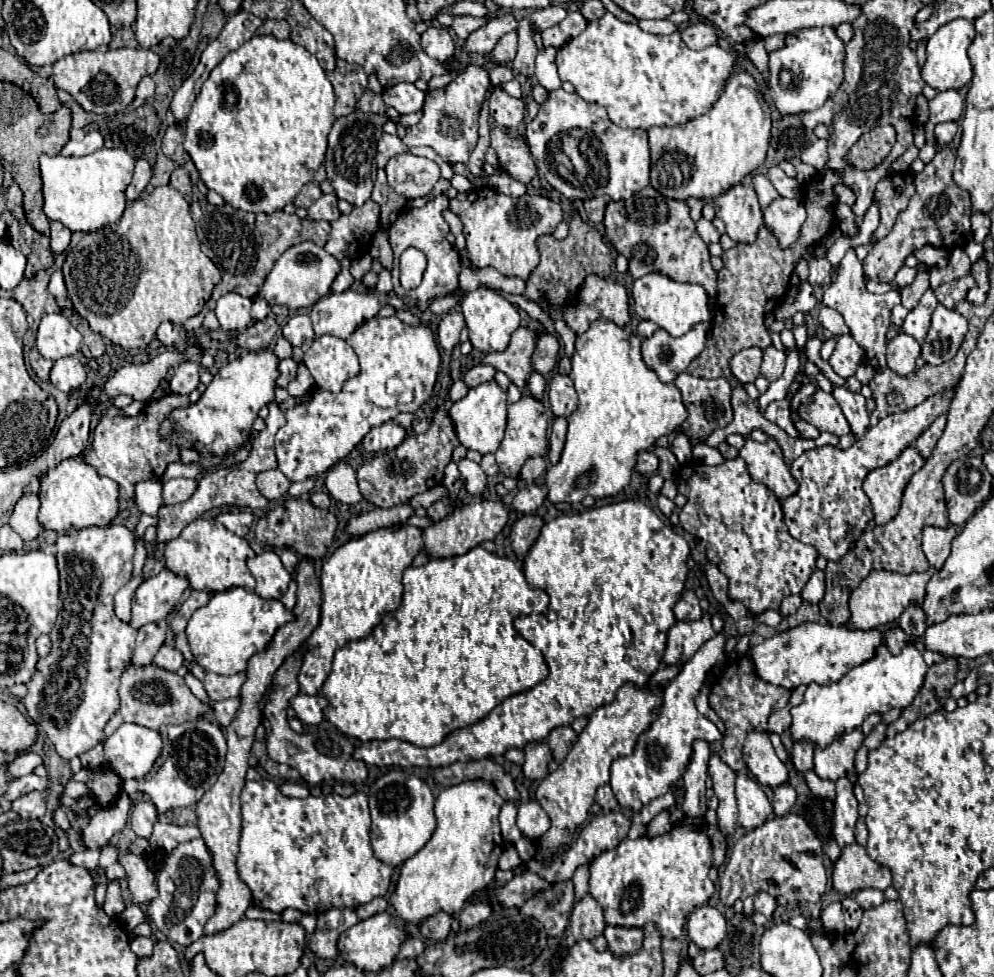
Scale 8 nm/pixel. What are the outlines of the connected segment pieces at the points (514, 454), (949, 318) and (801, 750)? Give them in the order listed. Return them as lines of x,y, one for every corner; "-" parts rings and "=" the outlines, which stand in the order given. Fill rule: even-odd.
523,396
519,402
511,404
507,410
507,430
505,430
505,438
499,446
499,450
495,452
499,470
505,476
519,476
521,466
525,464
527,458
535,458
535,456
545,456
547,454
547,420
543,418
543,404
539,400
535,400
533,396
=
939,304
933,310
931,328
923,342
921,350
923,360
927,364
943,364
951,360
957,354
965,332
967,332
967,320
959,312
=
795,742
791,752
791,762
799,776
813,768
813,746
809,742

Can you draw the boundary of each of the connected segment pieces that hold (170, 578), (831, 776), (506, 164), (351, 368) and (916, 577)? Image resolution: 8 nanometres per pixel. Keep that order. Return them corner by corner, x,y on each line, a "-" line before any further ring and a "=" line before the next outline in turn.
169,570
147,578
135,592
133,616
129,624
133,628
141,628
163,620
177,606
187,586
189,582
185,578
177,578
=
853,730
851,734
839,738
839,742
833,742
827,750
815,750
815,774
831,782
845,778
847,772
853,770
853,758
861,748
863,738
861,730
=
491,128
491,148
499,156
499,166
515,180
529,184
537,174
531,152
523,138
511,138
505,130
=
319,336
303,354
303,364
309,368
315,384
323,390
339,392
343,382
359,372
355,350
341,338
=
930,566
927,572
923,574
893,574
893,572
885,572
885,570
873,570
861,584
859,588
853,590
851,600
849,600
849,608
851,608
851,620
849,620
849,628
859,628
859,630
871,630
871,628
881,628
889,622
897,622
899,616
903,614
903,610
907,606
921,606
923,598
925,598
925,586
935,574
937,570

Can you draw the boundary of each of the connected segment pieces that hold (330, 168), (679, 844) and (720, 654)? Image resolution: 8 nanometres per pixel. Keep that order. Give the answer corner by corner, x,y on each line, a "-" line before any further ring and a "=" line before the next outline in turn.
355,110
347,116
337,118
329,132
329,148
325,156
327,180
331,182
335,194
353,206
363,206
363,202
371,198
373,180
377,172
377,166
375,166
377,142
383,134
383,124
387,120
389,116
385,114
365,114
361,110
=
683,818
671,832
655,838
625,838
617,848
605,850
599,854
591,864
591,880
589,880
589,894
599,902
605,912
605,922
609,926
625,926
625,928
643,928
645,924
655,924
663,938
679,938
685,918
697,906
709,902
711,894
715,892
713,882
707,878
709,868
713,864
711,858
711,842
703,838
703,818
=
721,630
711,640
707,640
691,658
691,662
687,662
681,668
677,678
665,686
657,718
639,736
633,754
617,758
617,762
613,762
609,786
613,788
613,794
623,808
639,812
641,806
645,806
653,798
663,796
687,770
695,740
707,740
707,742
721,740
721,732
717,730
717,726
697,712
695,696
703,686
707,670
715,664
721,664
723,660
725,660
725,632

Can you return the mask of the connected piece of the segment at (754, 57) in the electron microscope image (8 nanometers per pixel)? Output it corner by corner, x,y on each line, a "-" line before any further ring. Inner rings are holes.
757,38
757,40
751,40
745,44
745,50
747,50
747,56
749,60
755,64
755,68
761,72
761,74
767,74
769,68
767,68
767,50
763,46
763,40

